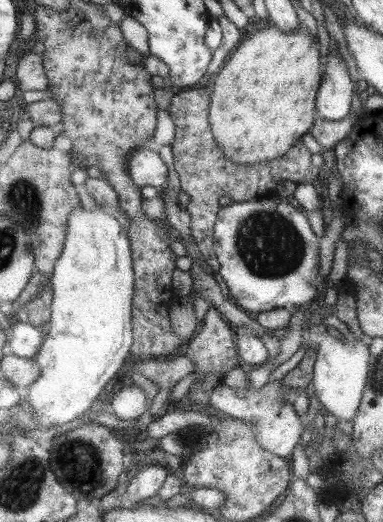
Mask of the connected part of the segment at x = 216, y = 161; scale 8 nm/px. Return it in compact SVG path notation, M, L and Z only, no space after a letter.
M188 89L173 95L168 105L168 114L174 125L174 138L171 143L174 170L179 179L179 190L187 193L189 203L186 210L190 215L189 233L195 240L200 255L212 274L218 273L220 264L216 260L215 246L212 244L212 232L215 228L217 213L221 208L217 204L219 197L228 197L232 202L241 203L253 199L265 198L275 193L281 180L293 183L311 183L317 179L322 167L313 166L309 161L312 154L297 141L283 156L271 161L260 161L253 165L229 161L223 150L216 145L212 128L208 121L209 91L207 89Z

